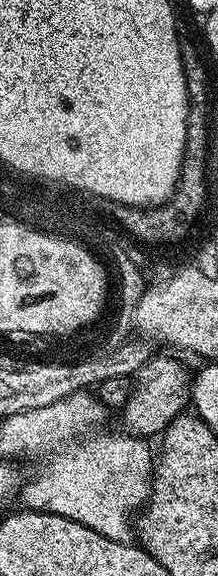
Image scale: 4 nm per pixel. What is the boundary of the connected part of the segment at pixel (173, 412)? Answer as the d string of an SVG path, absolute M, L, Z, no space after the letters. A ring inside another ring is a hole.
M154 354L132 376L130 394L121 408L124 430L138 437L158 436L175 416L182 414L191 399L189 373L169 355Z

